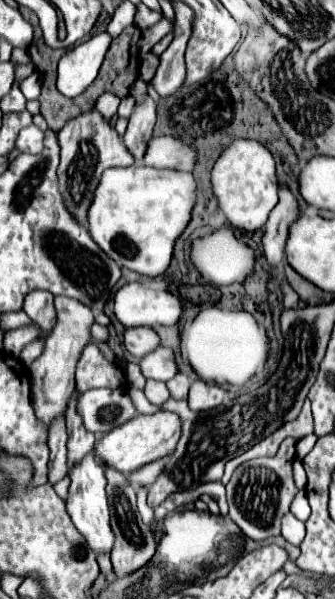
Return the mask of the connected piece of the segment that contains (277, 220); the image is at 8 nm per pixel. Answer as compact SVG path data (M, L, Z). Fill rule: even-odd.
M280 187L278 195L280 195L280 201L272 209L268 223L264 225L264 235L262 235L262 253L272 267L282 265L284 243L288 237L288 225L300 217L294 195L286 187Z

